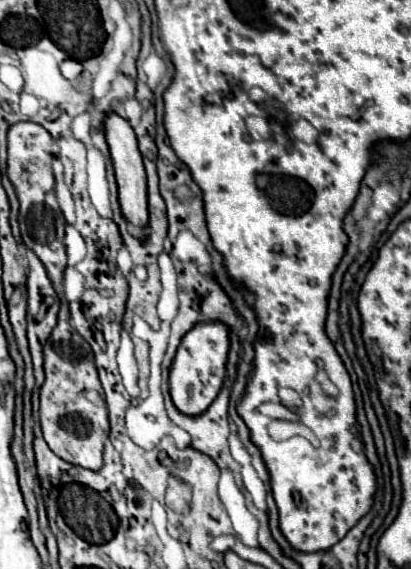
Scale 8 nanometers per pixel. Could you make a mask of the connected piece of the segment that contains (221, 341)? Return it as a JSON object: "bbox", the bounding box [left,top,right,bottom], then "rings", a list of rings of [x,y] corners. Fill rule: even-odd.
{"bbox":[170,324,228,416],"rings":[[[196,324],[196,328],[184,336],[170,366],[170,396],[178,412],[200,416],[208,410],[224,382],[228,346],[228,328],[224,324]]]}

